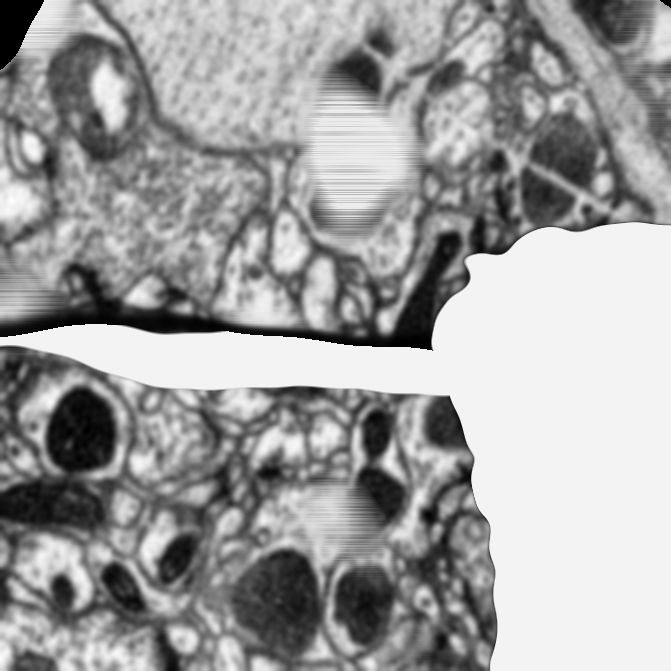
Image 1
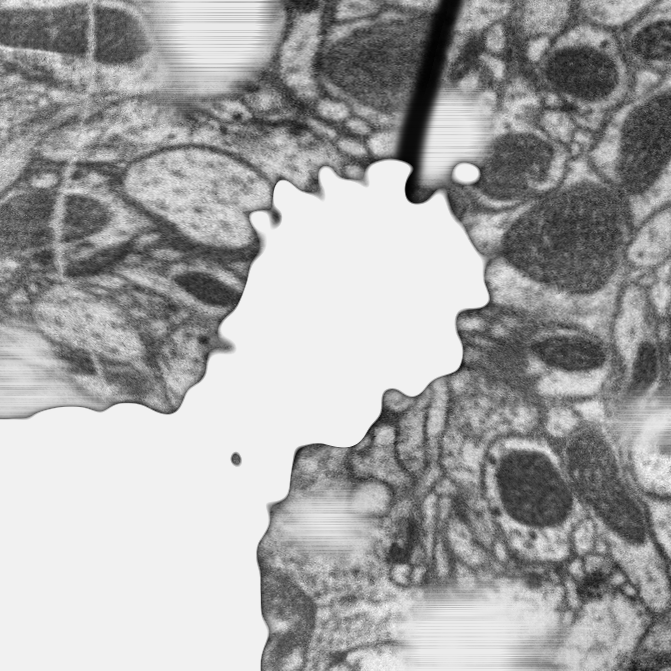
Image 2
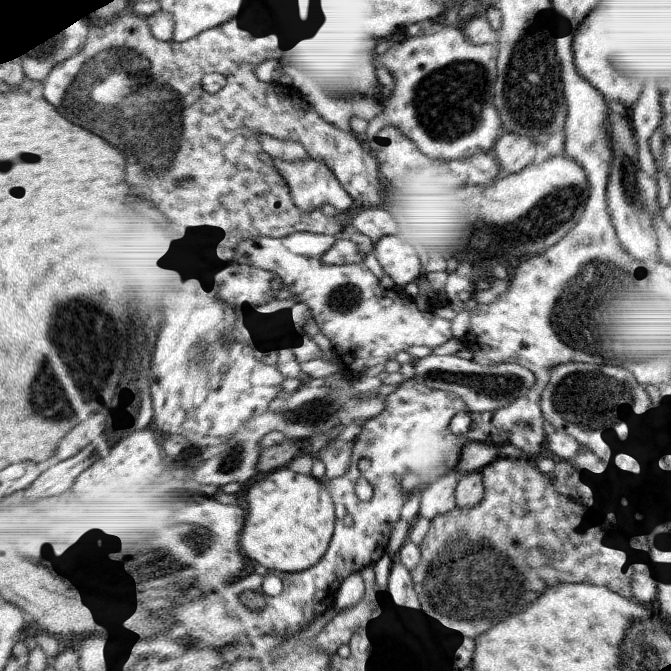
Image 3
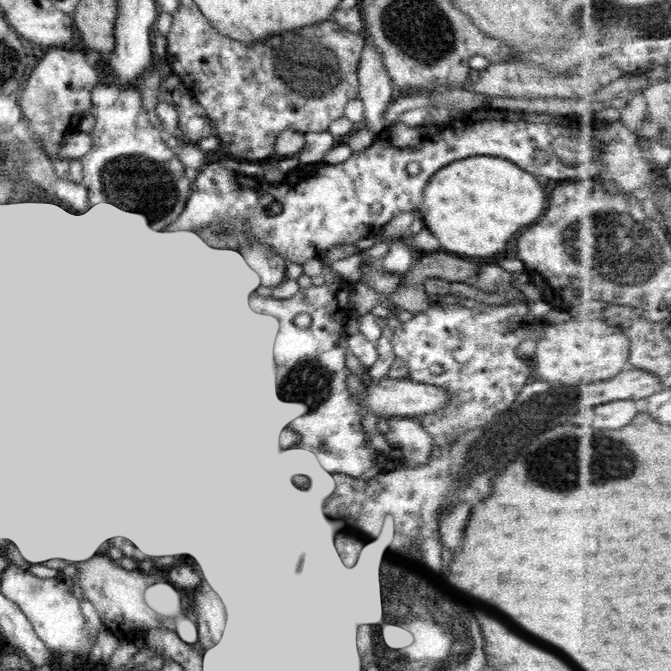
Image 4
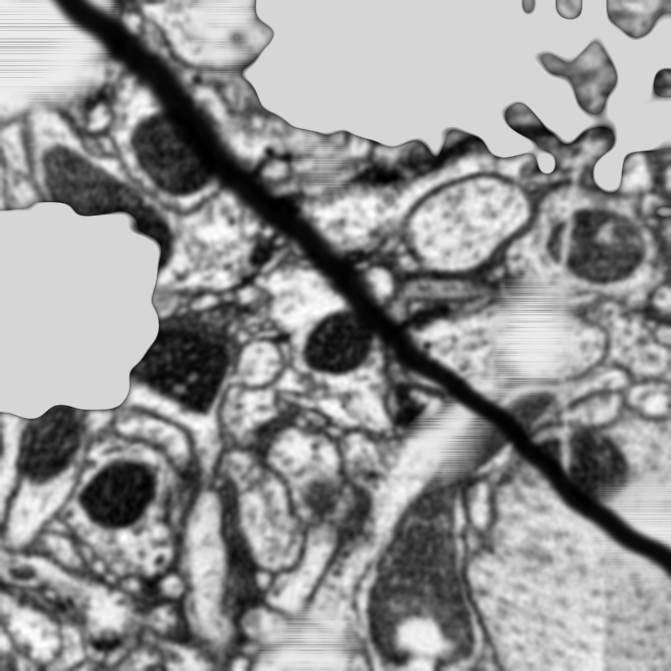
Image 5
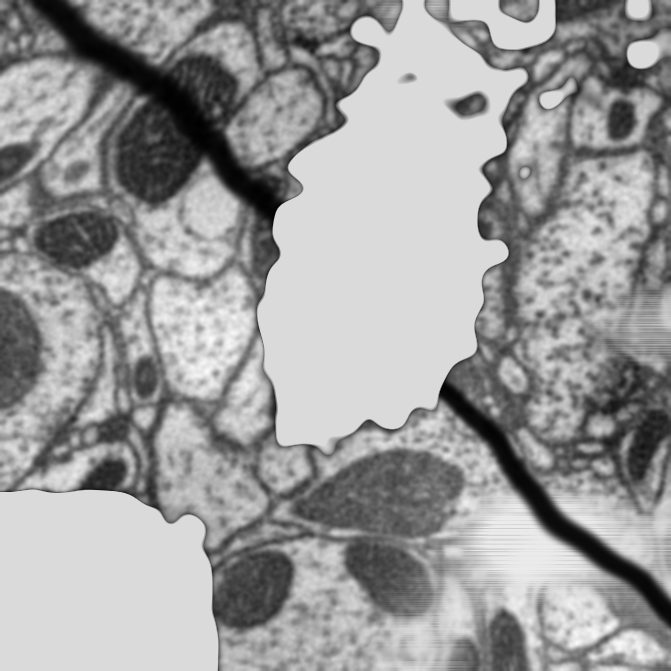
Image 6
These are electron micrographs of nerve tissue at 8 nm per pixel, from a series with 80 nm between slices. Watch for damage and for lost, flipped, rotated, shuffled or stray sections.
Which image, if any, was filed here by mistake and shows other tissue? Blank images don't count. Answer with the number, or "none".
6

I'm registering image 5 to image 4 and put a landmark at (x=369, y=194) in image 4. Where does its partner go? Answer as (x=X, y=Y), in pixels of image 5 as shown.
(x=353, y=223)

